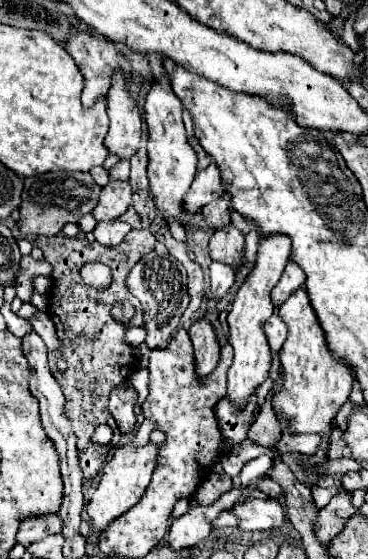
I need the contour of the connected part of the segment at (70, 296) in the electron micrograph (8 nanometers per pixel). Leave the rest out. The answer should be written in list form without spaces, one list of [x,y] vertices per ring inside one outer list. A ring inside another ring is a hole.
[[[133,230],[125,236],[125,240],[119,244],[119,246],[113,246],[113,248],[105,248],[97,242],[87,242],[85,238],[81,236],[75,236],[75,238],[67,238],[67,236],[53,236],[53,238],[37,238],[35,240],[35,246],[39,246],[45,254],[45,260],[53,266],[53,278],[51,278],[51,288],[49,288],[49,296],[47,296],[47,304],[49,304],[49,310],[47,314],[51,316],[53,324],[55,324],[55,330],[57,330],[57,338],[61,342],[61,354],[67,358],[67,364],[69,368],[65,372],[59,372],[55,370],[55,360],[51,360],[49,364],[53,364],[53,376],[57,376],[57,382],[61,384],[61,390],[65,394],[65,416],[71,420],[71,426],[73,426],[73,434],[77,436],[77,450],[79,450],[79,464],[81,464],[81,470],[83,470],[83,476],[85,480],[91,480],[99,474],[101,466],[105,464],[107,456],[109,456],[109,450],[113,450],[117,444],[119,444],[119,438],[121,438],[121,432],[115,432],[115,420],[113,416],[109,414],[107,410],[107,400],[109,400],[109,394],[113,388],[125,384],[129,380],[129,374],[137,368],[137,352],[135,348],[131,348],[129,344],[125,344],[125,326],[115,322],[111,318],[111,304],[113,302],[123,302],[123,300],[129,300],[135,304],[135,316],[131,320],[131,326],[141,326],[143,324],[143,308],[141,304],[135,300],[135,296],[129,296],[129,290],[125,288],[125,276],[129,274],[129,268],[133,268],[133,264],[137,264],[137,260],[141,256],[145,256],[147,252],[153,250],[155,246],[155,236],[149,232],[149,230]],[[87,262],[101,262],[105,266],[111,268],[111,284],[105,288],[105,290],[93,290],[91,286],[83,284],[81,280],[80,272],[81,266],[87,264]],[[99,424],[109,424],[113,428],[113,442],[109,446],[99,446],[99,444],[91,444],[91,436],[95,432],[95,428]]]

